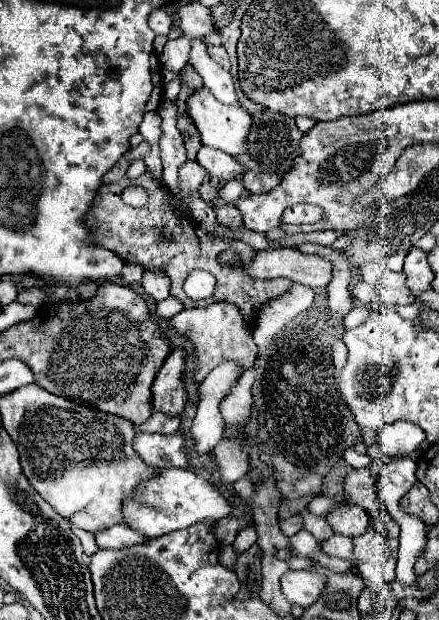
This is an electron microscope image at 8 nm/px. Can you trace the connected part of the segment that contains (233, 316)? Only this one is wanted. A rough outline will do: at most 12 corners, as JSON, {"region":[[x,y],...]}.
{"region":[[228,302],[170,318],[196,352],[194,380],[222,362],[256,360],[252,332]]}

